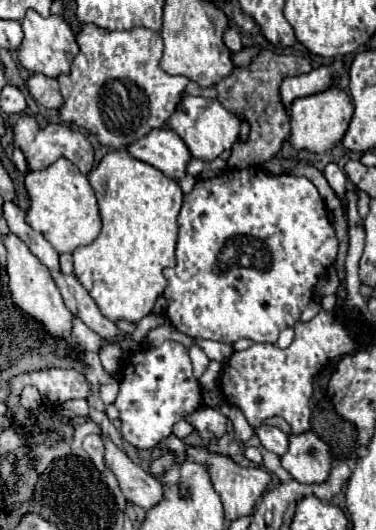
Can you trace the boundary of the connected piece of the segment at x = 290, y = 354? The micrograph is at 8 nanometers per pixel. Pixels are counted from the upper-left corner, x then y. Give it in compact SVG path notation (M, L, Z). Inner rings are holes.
M320 312L310 322L296 322L294 330L296 330L296 334L294 334L294 340L292 340L292 344L288 348L280 350L280 348L276 348L272 344L252 344L248 350L234 352L234 374L232 374L230 364L224 366L222 392L226 394L226 398L230 398L230 404L238 406L244 412L244 416L246 416L250 426L260 426L266 418L282 416L292 426L294 434L310 430L310 406L308 406L308 402L310 402L310 396L312 396L314 374L328 360L334 360L334 358L354 350L354 340L352 340L350 326L338 324L334 312Z

